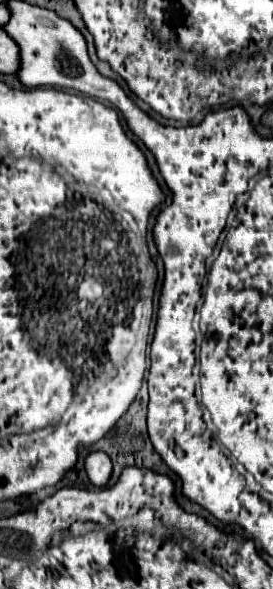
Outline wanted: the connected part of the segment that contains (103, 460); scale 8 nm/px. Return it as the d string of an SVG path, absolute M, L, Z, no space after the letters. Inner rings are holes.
M91 451L91 453L87 453L85 455L85 471L87 471L87 475L89 475L89 479L91 479L93 485L103 487L109 481L111 471L113 471L109 455L103 453L103 451Z

